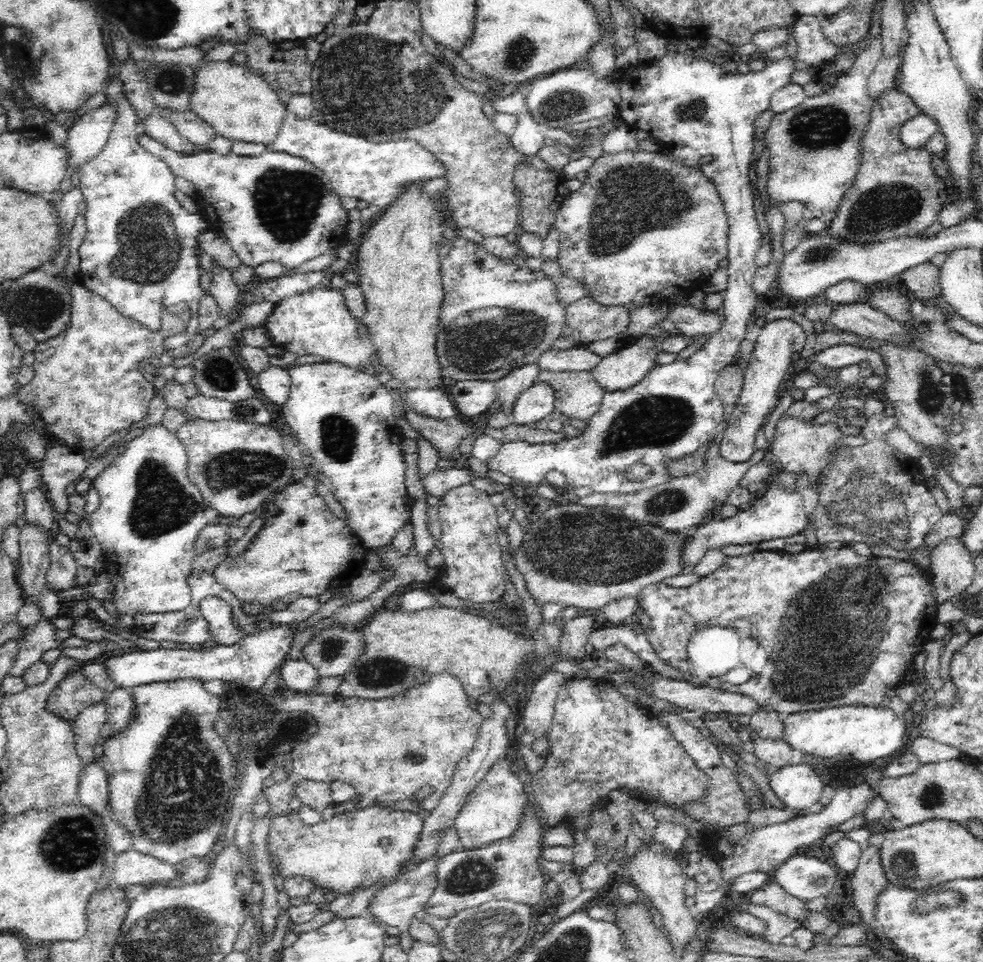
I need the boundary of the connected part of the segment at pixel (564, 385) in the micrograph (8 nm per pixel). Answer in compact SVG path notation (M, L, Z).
M541 370L536 382L545 382L554 390L555 411L588 422L600 409L604 391L595 383L592 372L551 372Z

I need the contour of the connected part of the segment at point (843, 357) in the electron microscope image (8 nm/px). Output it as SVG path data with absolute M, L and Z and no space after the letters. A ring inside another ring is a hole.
M850 345L834 346L834 348L822 350L820 354L810 356L810 361L834 369L852 366L862 362L862 360L872 360L872 362L880 364L880 356L876 356L876 353L864 352L862 348Z

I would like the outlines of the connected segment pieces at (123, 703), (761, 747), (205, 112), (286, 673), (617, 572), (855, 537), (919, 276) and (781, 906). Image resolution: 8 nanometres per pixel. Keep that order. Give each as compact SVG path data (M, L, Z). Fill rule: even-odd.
M115 687L108 696L106 720L99 732L99 740L122 734L136 718L136 699L131 689Z
M757 734L754 736L753 748L752 754L762 763L768 764L768 776L784 765L790 765L794 758L794 747L784 739L784 736L772 739Z
M228 60L204 62L196 67L189 109L200 120L210 124L220 137L267 146L267 142L272 141L280 128L286 105L266 80L251 71L246 62L239 64Z
M302 658L286 660L282 664L280 672L280 685L301 694L311 692L321 678L316 668Z
M575 501L550 507L542 516L535 514L529 523L530 527L524 533L520 548L512 552L514 568L522 574L528 596L541 609L546 604L562 604L596 614L608 601L627 596L638 598L639 592L645 586L658 584L666 578L681 574L680 549L689 535L672 534L652 523L630 520L617 508L588 508Z
M886 412L874 414L865 418L857 428L866 438L866 443L846 448L833 465L833 472L825 477L822 490L819 493L818 504L813 512L816 540L820 544L830 542L864 542L890 546L896 550L922 550L927 548L926 538L943 516L942 510L936 503L928 487L928 479L923 476L921 468L915 460L903 459L902 455L886 441L886 434L897 428L897 418L888 416Z
M930 261L921 262L904 270L901 275L903 278L902 284L927 306L928 312L930 308L940 308L936 304L936 300L931 300L941 295L939 270L936 264L932 264Z
M773 877L762 888L756 888L752 892L750 902L766 905L776 910L776 912L798 918L802 921L802 924L809 916L806 905L798 897L786 892Z

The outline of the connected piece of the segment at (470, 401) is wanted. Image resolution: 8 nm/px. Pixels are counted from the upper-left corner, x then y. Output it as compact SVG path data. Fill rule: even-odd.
M457 381L452 398L461 415L473 419L497 405L497 393L492 381Z

